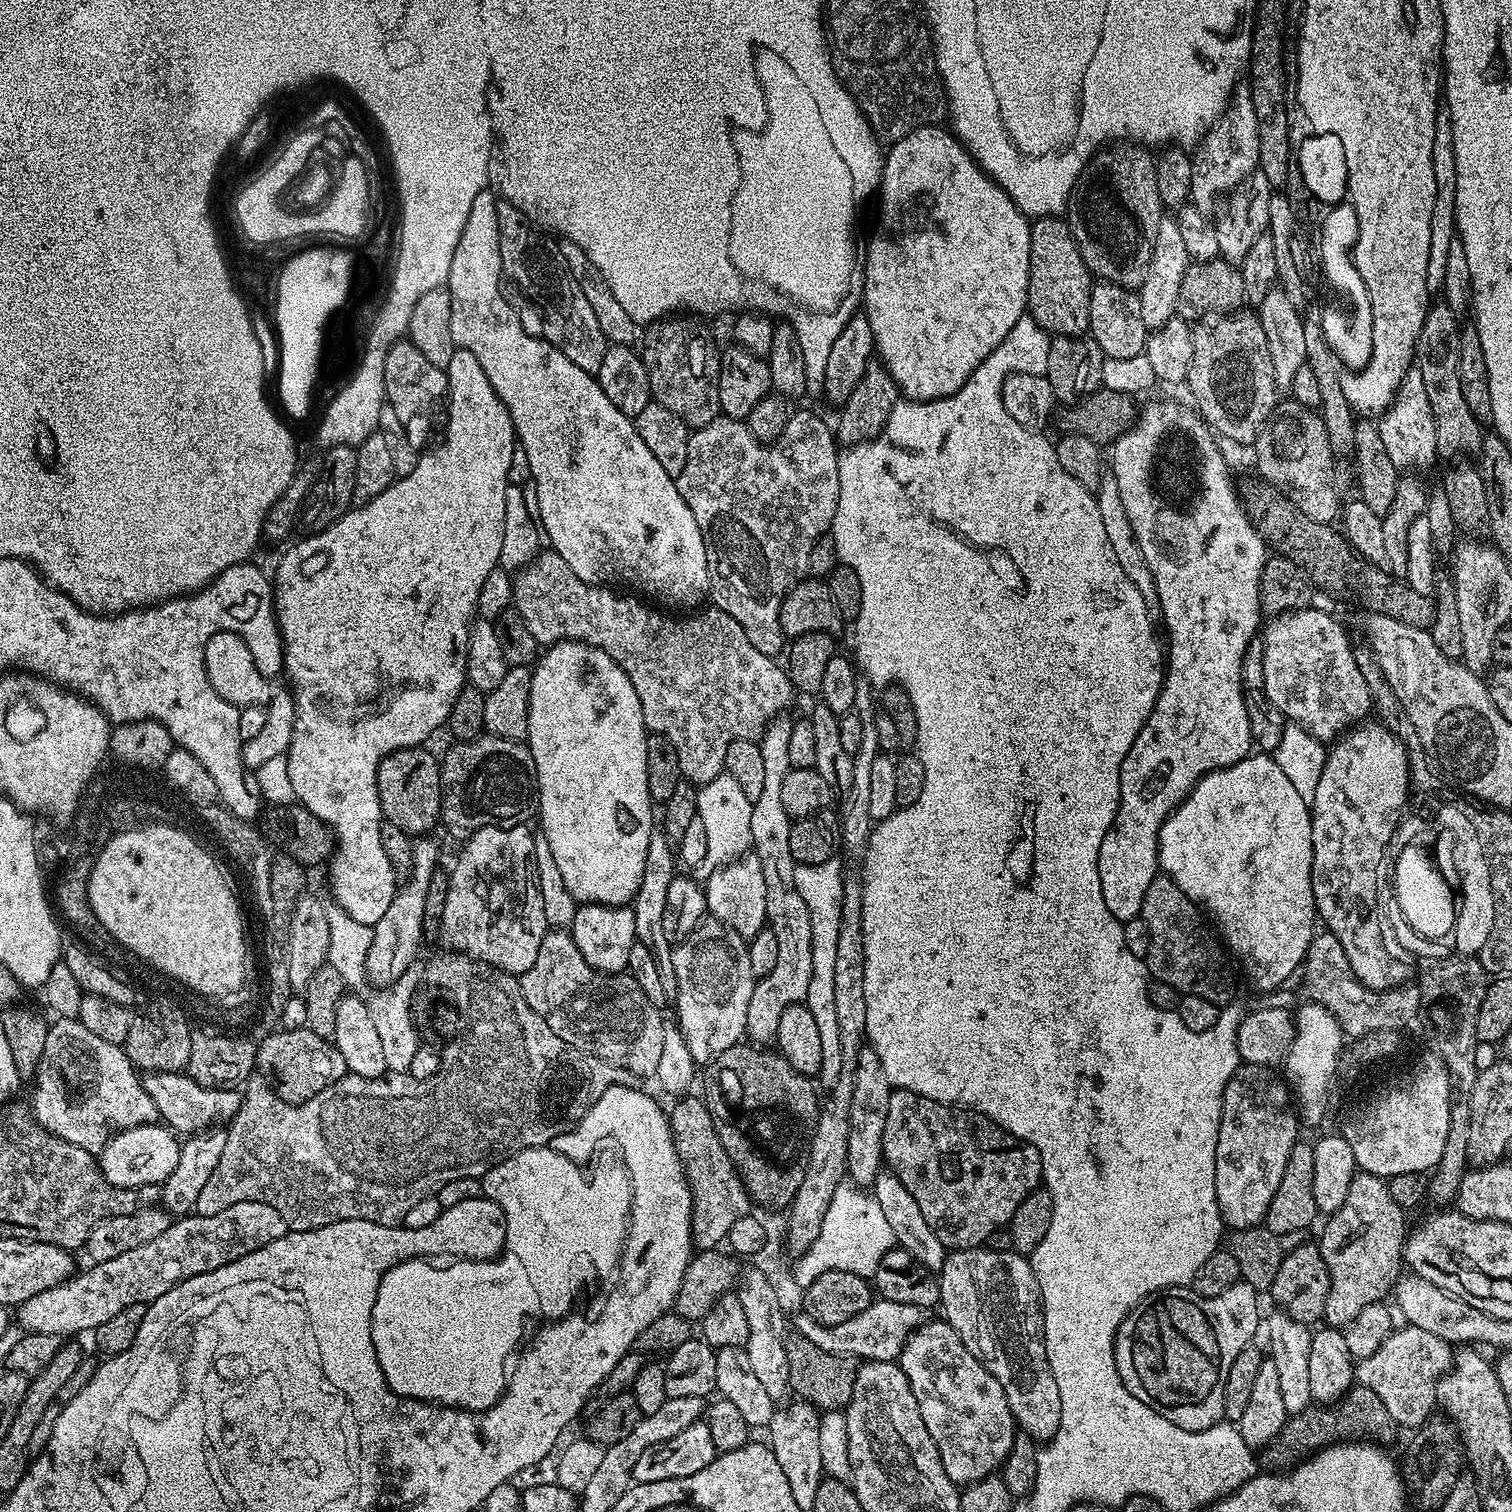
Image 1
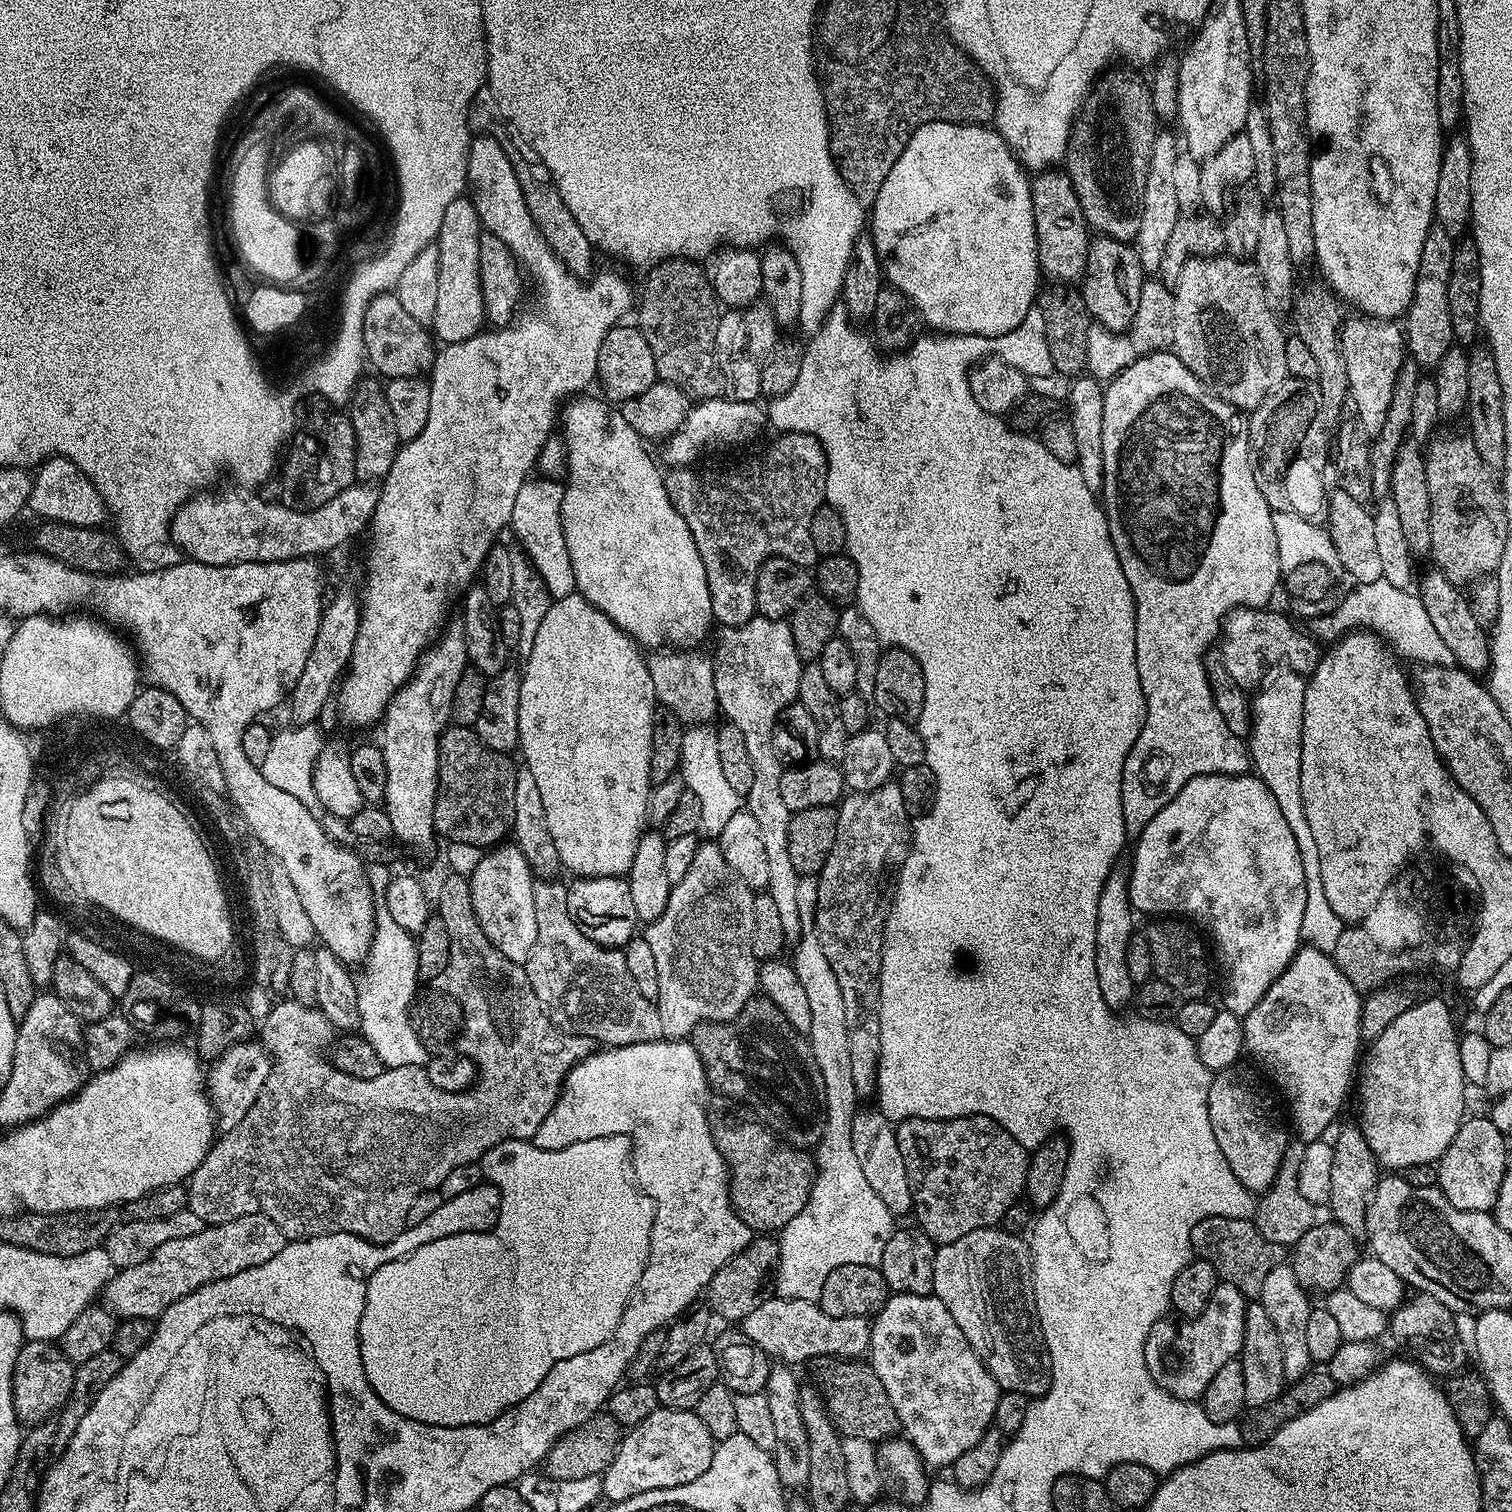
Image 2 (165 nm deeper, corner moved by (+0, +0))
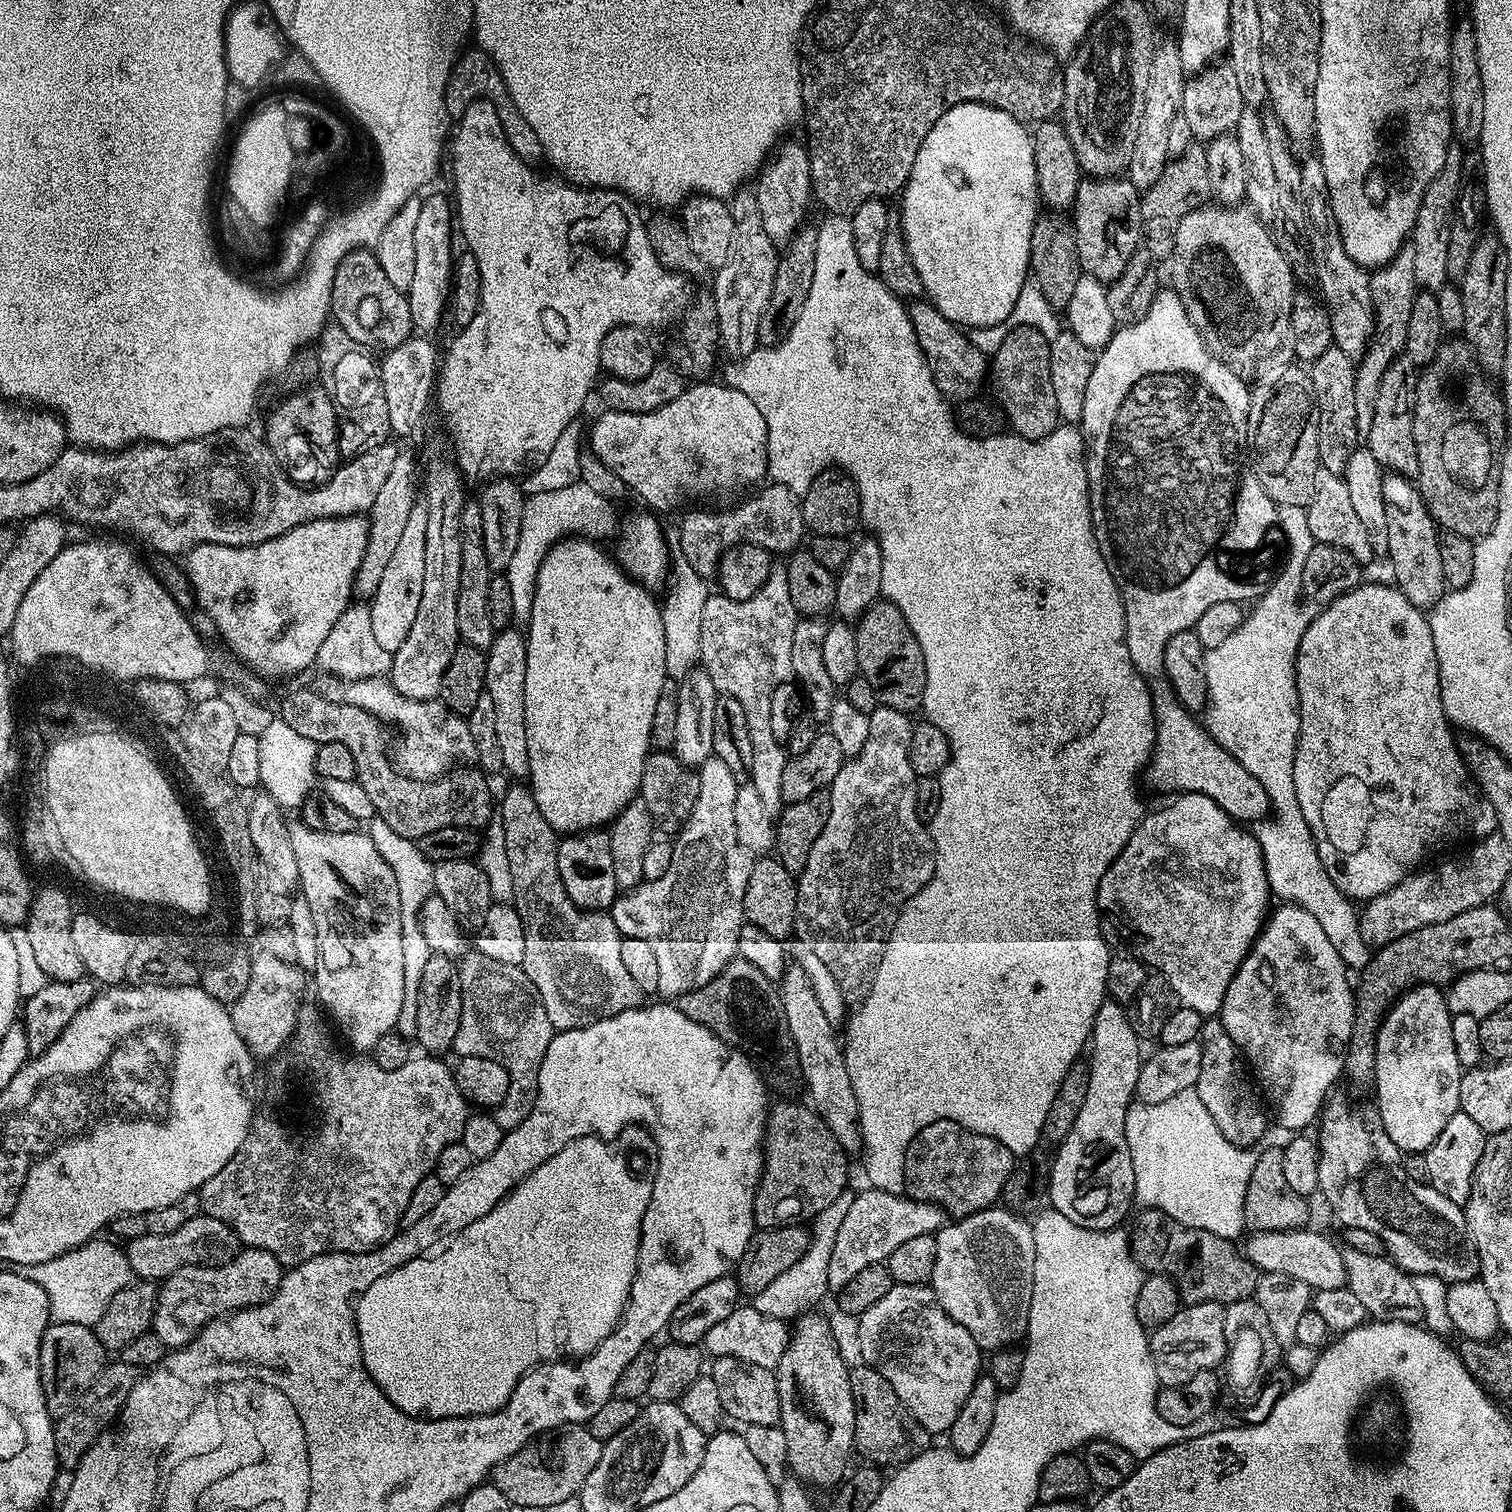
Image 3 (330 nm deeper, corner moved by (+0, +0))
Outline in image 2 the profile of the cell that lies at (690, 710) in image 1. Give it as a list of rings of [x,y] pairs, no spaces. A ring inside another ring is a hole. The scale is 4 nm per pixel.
[[[656,650],[647,657],[657,701],[688,726],[704,726],[718,716],[716,664],[700,651],[704,650]]]

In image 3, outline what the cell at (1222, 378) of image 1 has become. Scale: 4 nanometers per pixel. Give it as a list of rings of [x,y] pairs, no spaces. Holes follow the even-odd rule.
[[[1209,202],[1196,208],[1190,214],[1186,214],[1186,218],[1182,218],[1182,222],[1178,222],[1178,230],[1176,231],[1170,257],[1170,263],[1172,263],[1171,287],[1179,294],[1182,306],[1192,324],[1195,324],[1196,329],[1200,331],[1200,335],[1204,337],[1204,344],[1208,351],[1213,356],[1217,356],[1227,368],[1234,370],[1234,374],[1238,374],[1241,380],[1251,382],[1253,385],[1270,382],[1270,378],[1278,377],[1282,374],[1282,370],[1293,367],[1296,360],[1294,334],[1290,330],[1290,310],[1292,309],[1292,298],[1297,295],[1298,288],[1292,281],[1292,264],[1284,257],[1283,250],[1276,245],[1275,238],[1268,233],[1268,227],[1269,225],[1247,206],[1225,206]]]

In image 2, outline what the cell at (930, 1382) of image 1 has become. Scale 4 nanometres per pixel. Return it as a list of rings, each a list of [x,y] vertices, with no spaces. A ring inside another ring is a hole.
[[[902,1294],[889,1295],[888,1301],[880,1311],[871,1317],[871,1334],[867,1355],[874,1374],[886,1386],[886,1398],[894,1406],[899,1427],[904,1428],[903,1435],[918,1450],[929,1469],[951,1469],[952,1463],[970,1446],[974,1446],[984,1436],[985,1430],[993,1427],[995,1411],[1002,1393],[998,1382],[990,1374],[987,1363],[979,1352],[966,1342],[966,1334],[958,1330],[950,1310],[935,1294]]]

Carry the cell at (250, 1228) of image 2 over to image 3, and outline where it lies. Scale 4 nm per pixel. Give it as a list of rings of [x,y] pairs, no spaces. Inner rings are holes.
[[[245,1247],[225,1264],[215,1266],[191,1264],[186,1266],[159,1285],[151,1331],[163,1342],[165,1349],[185,1348],[211,1320],[221,1319],[229,1312],[236,1312],[240,1308],[252,1308],[256,1304],[266,1303],[278,1290],[284,1273],[285,1269],[278,1262],[278,1258],[274,1258],[274,1254],[270,1254],[265,1248]]]

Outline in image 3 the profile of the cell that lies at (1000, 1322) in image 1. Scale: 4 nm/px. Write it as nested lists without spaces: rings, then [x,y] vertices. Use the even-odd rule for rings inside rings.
[[[993,1206],[945,1223],[935,1237],[936,1261],[930,1287],[942,1310],[970,1330],[981,1350],[1019,1345],[1028,1334],[1034,1286],[1036,1251],[1031,1223],[1003,1206]]]

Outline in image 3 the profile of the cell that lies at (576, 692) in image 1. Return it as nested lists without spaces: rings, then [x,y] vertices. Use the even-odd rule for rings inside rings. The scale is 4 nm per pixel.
[[[565,538],[553,545],[538,570],[533,608],[526,623],[526,739],[529,751],[529,772],[527,779],[532,780],[530,791],[542,818],[550,822],[557,834],[583,834],[603,829],[611,825],[616,815],[627,804],[637,799],[640,779],[644,773],[644,763],[650,758],[650,722],[654,722],[654,706],[658,694],[668,676],[666,670],[666,634],[663,632],[661,605],[653,593],[632,579],[615,559],[612,560],[599,548],[600,544],[588,538]]]

